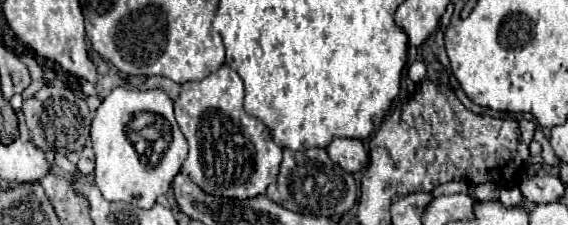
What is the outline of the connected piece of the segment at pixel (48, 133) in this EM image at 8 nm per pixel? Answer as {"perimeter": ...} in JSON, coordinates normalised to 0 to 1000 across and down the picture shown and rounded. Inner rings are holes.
{"perimeter":[[[76,382],[55,444],[40,453],[40,498],[48,560],[55,560],[55,622],[76,676],[100,676],[118,693],[121,676],[143,676],[153,640],[160,560],[157,480],[153,453],[136,436],[121,391]]]}

